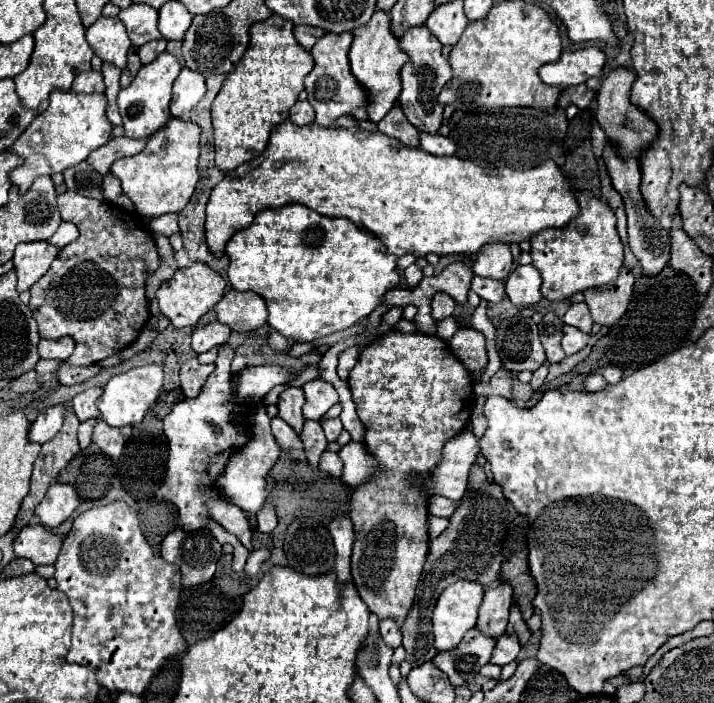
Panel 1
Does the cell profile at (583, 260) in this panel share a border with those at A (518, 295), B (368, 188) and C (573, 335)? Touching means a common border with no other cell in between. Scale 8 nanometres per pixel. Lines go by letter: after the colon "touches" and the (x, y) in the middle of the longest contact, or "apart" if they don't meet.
A: touches (540, 276)
B: touches (565, 226)
C: apart

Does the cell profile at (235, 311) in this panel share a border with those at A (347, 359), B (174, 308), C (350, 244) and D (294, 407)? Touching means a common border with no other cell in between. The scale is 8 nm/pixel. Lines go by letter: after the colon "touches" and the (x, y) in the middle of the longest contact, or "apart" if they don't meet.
A: apart
B: touches (219, 301)
C: touches (260, 296)
D: apart

